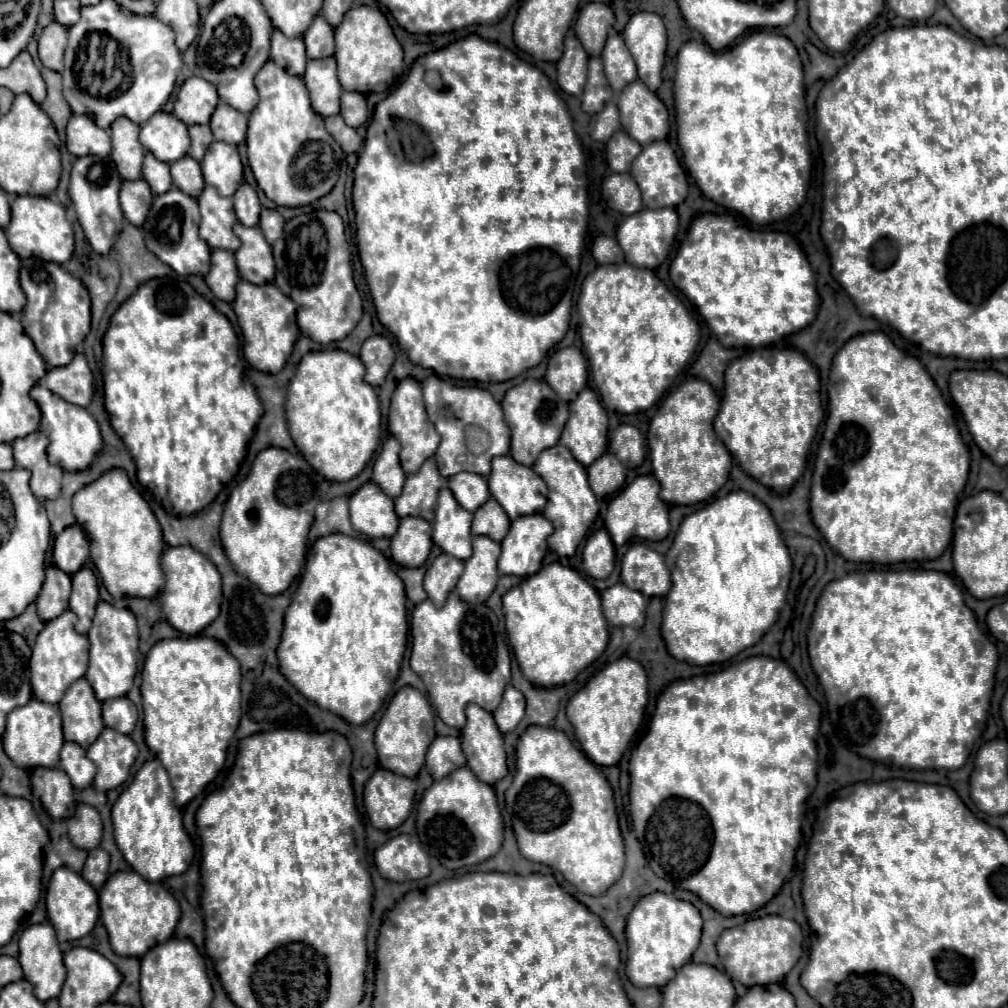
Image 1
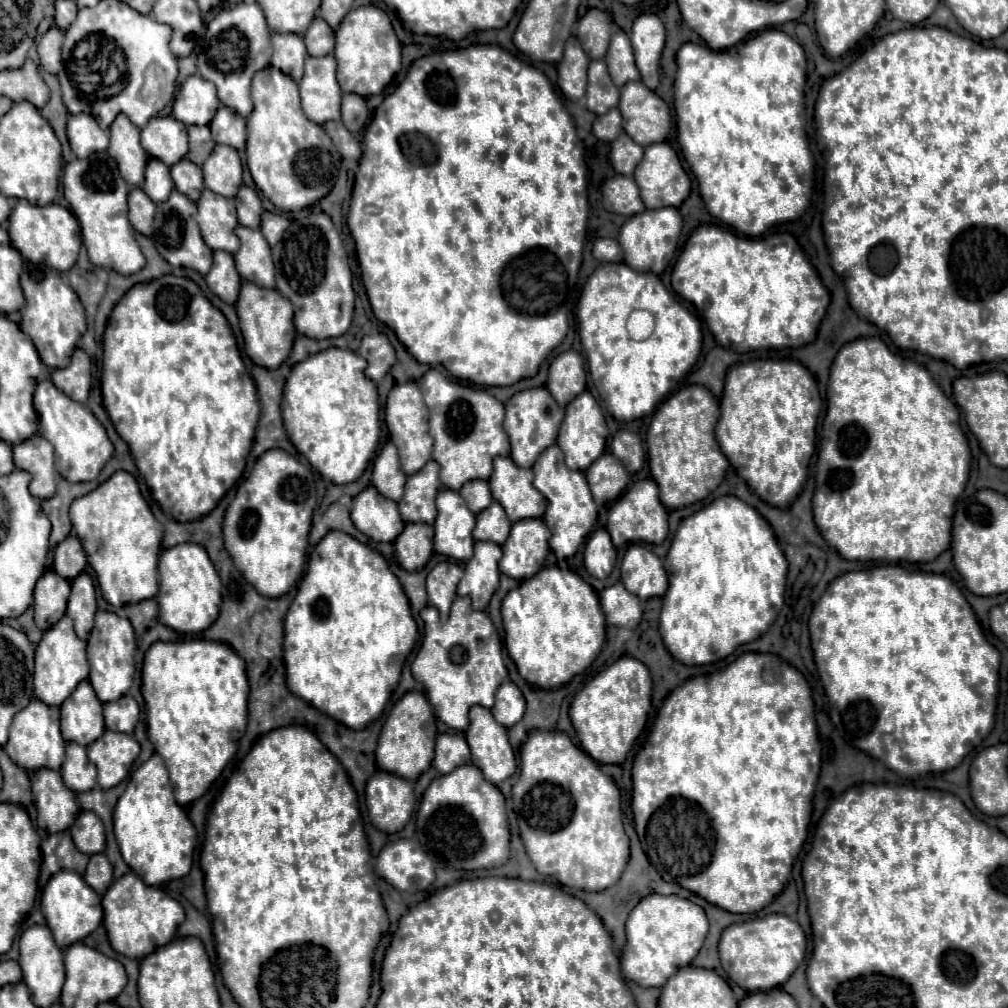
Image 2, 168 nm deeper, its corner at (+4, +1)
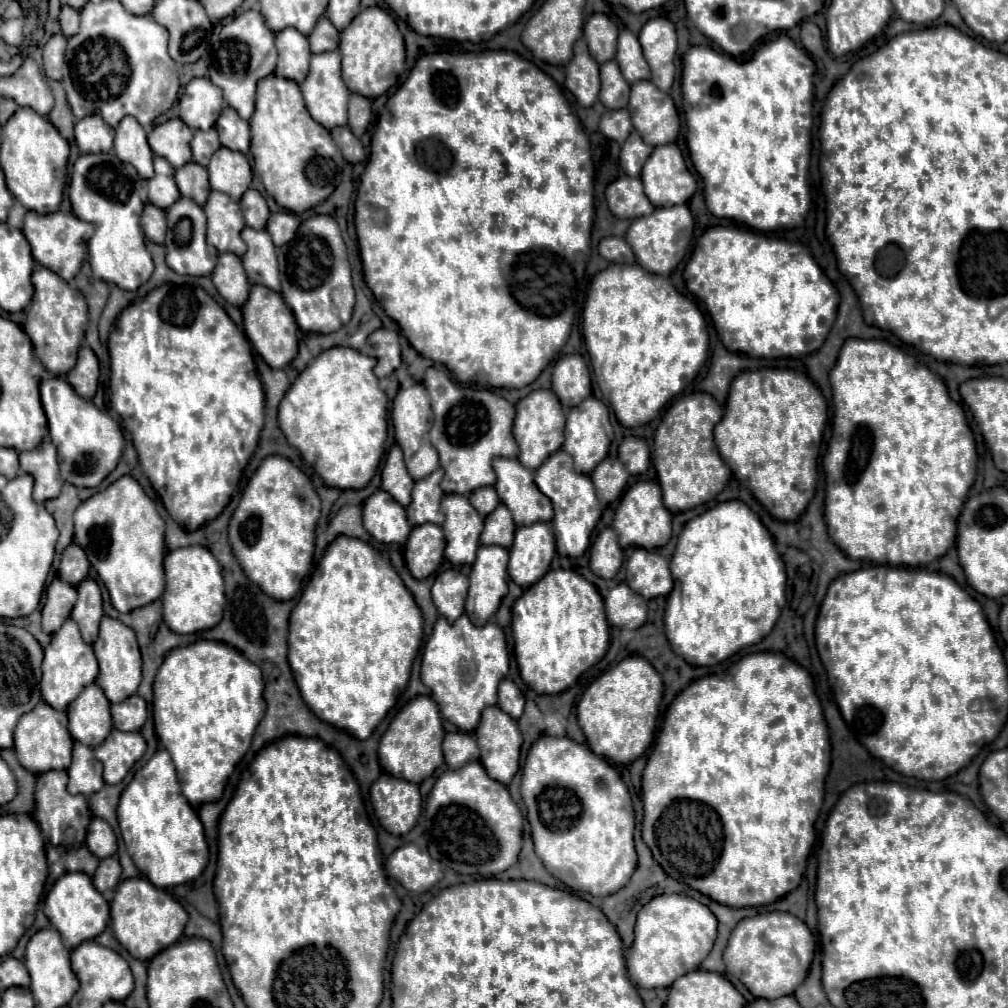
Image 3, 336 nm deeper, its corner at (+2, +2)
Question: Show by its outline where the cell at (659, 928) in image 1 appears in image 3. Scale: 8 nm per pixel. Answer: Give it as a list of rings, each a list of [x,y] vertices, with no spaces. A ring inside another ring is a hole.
[[[683,894],[655,896],[637,914],[635,940],[631,944],[629,958],[627,958],[629,978],[641,988],[669,988],[675,978],[699,968],[699,964],[711,952],[715,938],[717,938],[717,918],[713,916],[713,912],[705,904],[701,904],[689,896],[683,896]]]

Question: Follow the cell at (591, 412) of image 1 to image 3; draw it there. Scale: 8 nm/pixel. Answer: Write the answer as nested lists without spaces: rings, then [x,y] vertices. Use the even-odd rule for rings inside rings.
[[[589,396],[579,406],[571,408],[565,424],[563,450],[571,454],[573,466],[579,474],[591,474],[591,470],[607,456],[611,440],[613,440],[613,428],[609,422],[609,410],[601,400],[597,400],[595,396]]]

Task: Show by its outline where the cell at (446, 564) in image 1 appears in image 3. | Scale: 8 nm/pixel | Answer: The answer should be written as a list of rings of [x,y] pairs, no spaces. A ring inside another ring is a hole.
[[[445,570],[435,578],[431,596],[439,614],[443,614],[449,622],[455,622],[455,618],[463,614],[467,586],[469,586],[467,576],[457,570]]]

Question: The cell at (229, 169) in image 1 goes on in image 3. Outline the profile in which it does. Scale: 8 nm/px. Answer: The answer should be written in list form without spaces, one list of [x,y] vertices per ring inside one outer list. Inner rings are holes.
[[[223,146],[213,154],[207,172],[211,188],[229,194],[235,200],[241,200],[243,192],[251,184],[249,160],[241,152]]]

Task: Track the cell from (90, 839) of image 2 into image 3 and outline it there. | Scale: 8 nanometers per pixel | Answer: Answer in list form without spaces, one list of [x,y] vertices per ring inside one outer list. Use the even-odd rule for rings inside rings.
[[[103,818],[91,820],[91,826],[87,828],[87,842],[85,844],[97,858],[107,858],[117,852],[115,834]]]

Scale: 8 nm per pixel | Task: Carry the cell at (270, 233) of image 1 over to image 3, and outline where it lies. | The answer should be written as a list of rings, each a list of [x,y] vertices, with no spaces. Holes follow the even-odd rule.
[[[277,212],[271,214],[267,220],[267,232],[271,234],[275,246],[287,244],[295,236],[297,226],[299,226],[299,218],[291,212]]]

